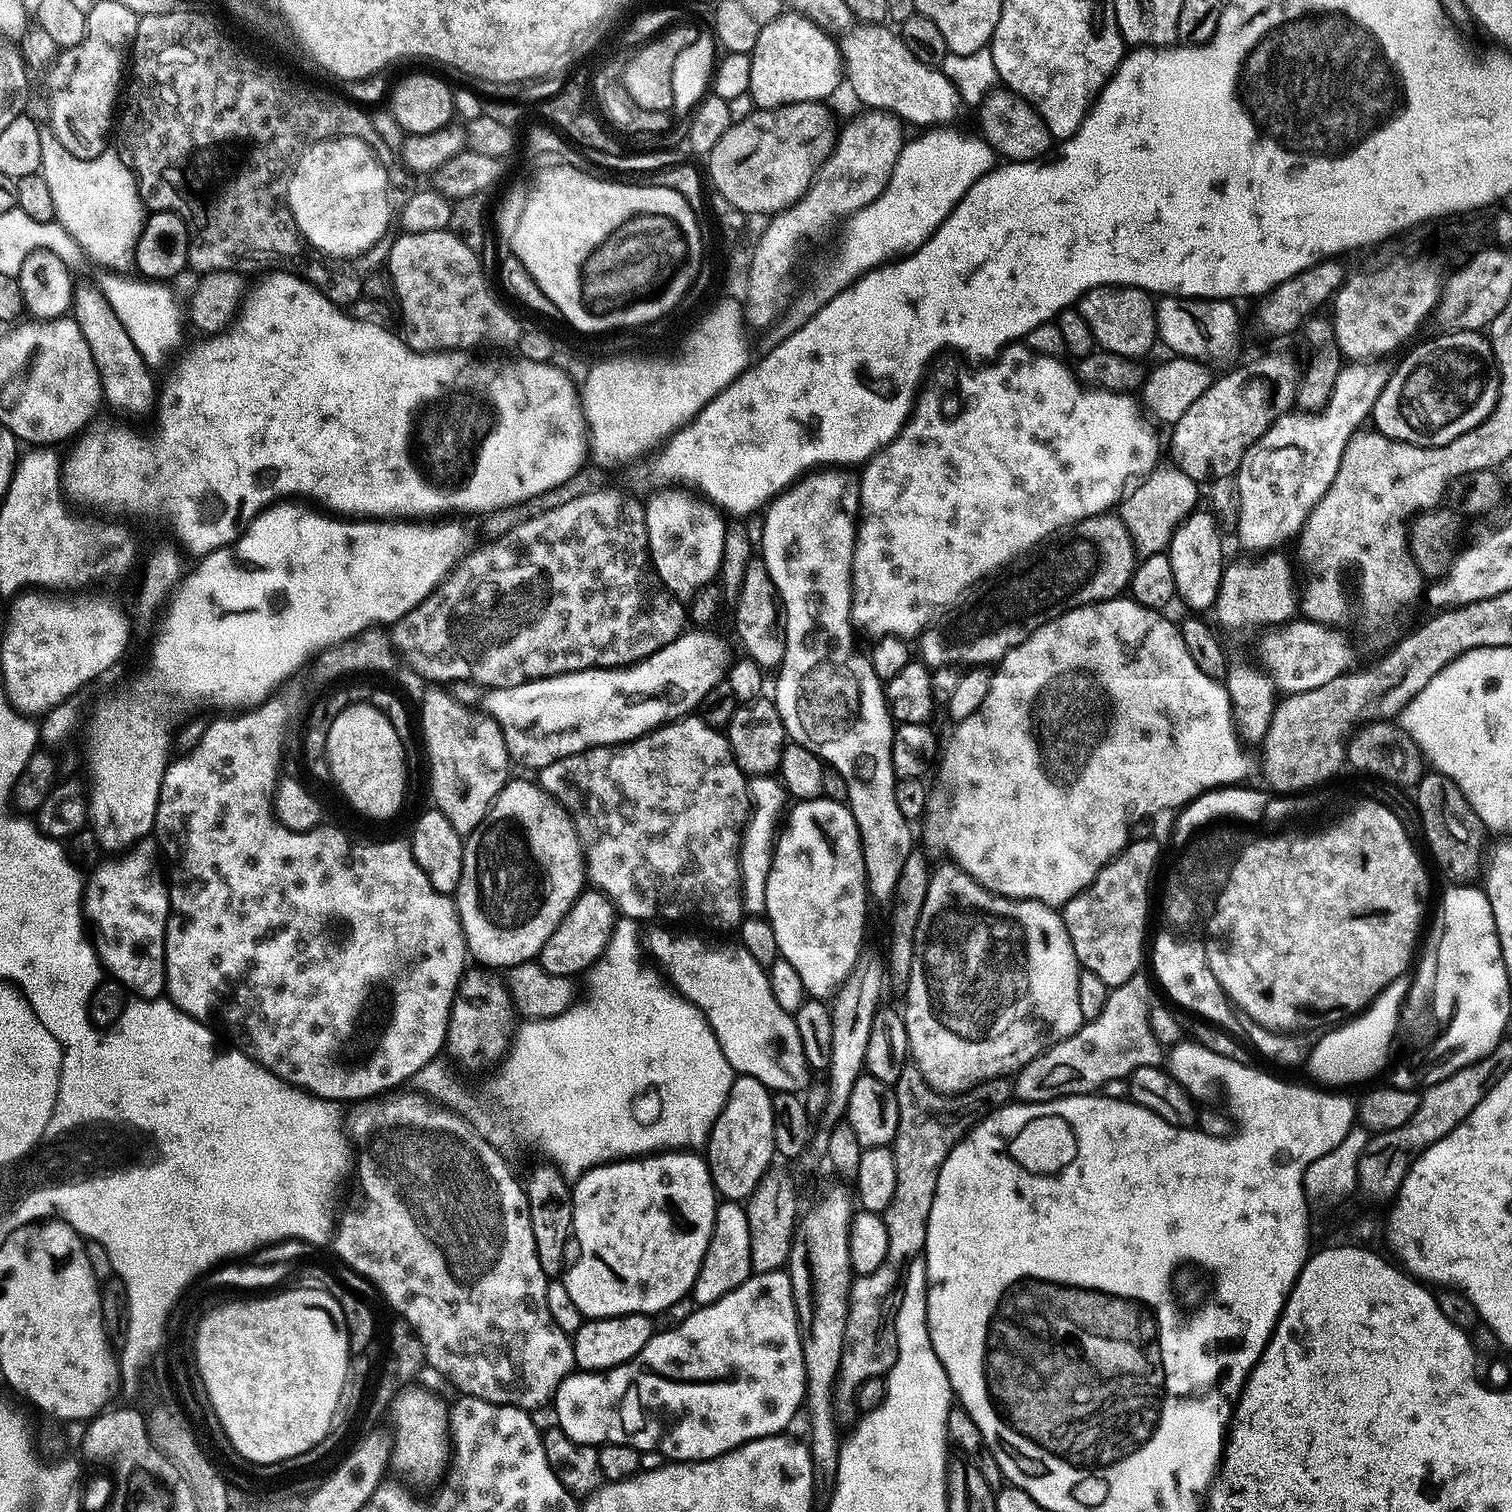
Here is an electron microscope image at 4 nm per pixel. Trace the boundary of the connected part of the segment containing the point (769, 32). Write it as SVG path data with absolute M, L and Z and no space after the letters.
M791 10L774 18L774 22L758 34L758 42L752 47L750 55L748 95L757 109L781 108L811 100L824 102L842 84L844 61L840 58L837 41L810 22L810 18Z

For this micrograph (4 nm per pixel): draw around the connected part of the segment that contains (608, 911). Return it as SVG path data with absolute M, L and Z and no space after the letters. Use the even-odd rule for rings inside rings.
M585 890L570 906L566 918L558 922L558 930L546 938L546 946L542 946L538 962L550 974L555 976L575 977L575 972L587 973L596 963L612 937L612 930L616 927L618 908L605 893L599 890ZM592 891L592 892L591 892Z

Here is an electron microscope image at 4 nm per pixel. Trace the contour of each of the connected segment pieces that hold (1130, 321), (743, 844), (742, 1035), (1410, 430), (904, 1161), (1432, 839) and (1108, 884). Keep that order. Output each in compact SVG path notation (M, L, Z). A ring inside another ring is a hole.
M1119 286L1091 288L1080 297L1078 301L1078 311L1082 314L1082 318L1086 318L1086 322L1094 334L1097 345L1099 345L1103 351L1112 352L1115 356L1144 358L1144 355L1146 355L1152 347L1157 347L1158 333L1156 331L1154 300L1149 293L1142 291L1140 288L1122 288Z
M775 775L753 776L748 782L748 798L751 801L750 811L740 838L740 893L744 899L745 913L763 917L766 906L766 882L772 869L774 841L777 839L778 825L785 811L786 793L784 785Z
M656 928L647 933L646 948L652 951L657 960L659 971L670 981L671 987L679 995L689 1000L700 1013L708 1018L708 1027L718 1038L722 1054L733 1061L743 1074L753 1076L773 1093L795 1092L807 1089L810 1084L810 1069L806 1054L802 1050L802 1038L798 1038L798 1026L793 1013L782 1010L770 990L765 965L750 958L750 950L740 947L739 943L711 944L708 940L699 940L696 936L671 936L664 928Z
M1453 331L1448 337L1448 345L1437 350L1433 356L1425 358L1413 368L1400 368L1389 375L1378 402L1374 402L1370 417L1375 431L1392 440L1401 440L1418 446L1446 446L1462 434L1474 430L1496 409L1500 393L1500 374L1496 367L1496 357L1492 354L1492 342L1487 335L1477 332Z
M909 1066L902 1070L902 1074L894 1086L894 1091L898 1102L898 1130L896 1131L896 1139L892 1141L890 1147L898 1170L898 1183L894 1185L894 1198L890 1198L888 1209L882 1214L888 1227L890 1246L886 1250L886 1258L882 1262L882 1266L878 1266L878 1270L865 1276L856 1276L851 1281L852 1297L848 1305L848 1321L844 1335L845 1357L857 1356L864 1364L868 1364L872 1360L871 1375L876 1378L883 1377L892 1369L892 1363L896 1360L896 1335L892 1321L894 1315L893 1296L901 1287L909 1262L917 1254L923 1253L926 1242L926 1226L930 1218L930 1206L934 1202L942 1162L946 1162L950 1150L964 1137L965 1133L975 1127L981 1116L988 1115L995 1108L999 1108L1013 1099L1014 1084L1009 1077L999 1076L996 1080L984 1080L976 1085L974 1090L959 1094L945 1094L934 1091L922 1078L920 1071L915 1066Z
M1435 770L1425 771L1414 789L1416 808L1424 823L1424 840L1436 859L1436 864L1456 882L1472 882L1481 875L1486 860L1486 829L1470 802L1450 778ZM1476 876L1476 877L1475 877Z
M1135 840L1113 856L1084 891L1062 905L1064 925L1070 934L1070 942L1074 946L1074 954L1081 969L1090 974L1098 974L1098 978L1102 978L1109 989L1119 988L1122 982L1141 971L1140 963L1144 964L1146 960L1144 927L1148 924L1148 883L1152 880L1152 871L1155 870L1156 859L1160 856L1160 844L1156 840Z

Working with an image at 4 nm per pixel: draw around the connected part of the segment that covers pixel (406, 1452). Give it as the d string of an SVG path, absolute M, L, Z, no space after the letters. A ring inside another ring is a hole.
M416 1387L405 1388L390 1405L390 1413L392 1412L390 1464L393 1469L397 1468L405 1476L403 1477L405 1481L430 1484L436 1479L439 1481L445 1475L446 1465L450 1460L450 1408L434 1393Z

